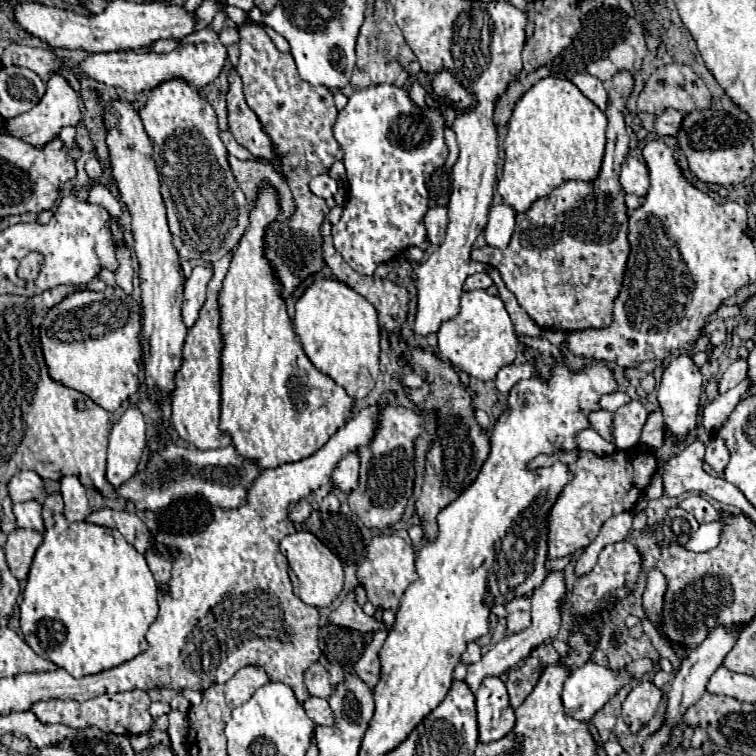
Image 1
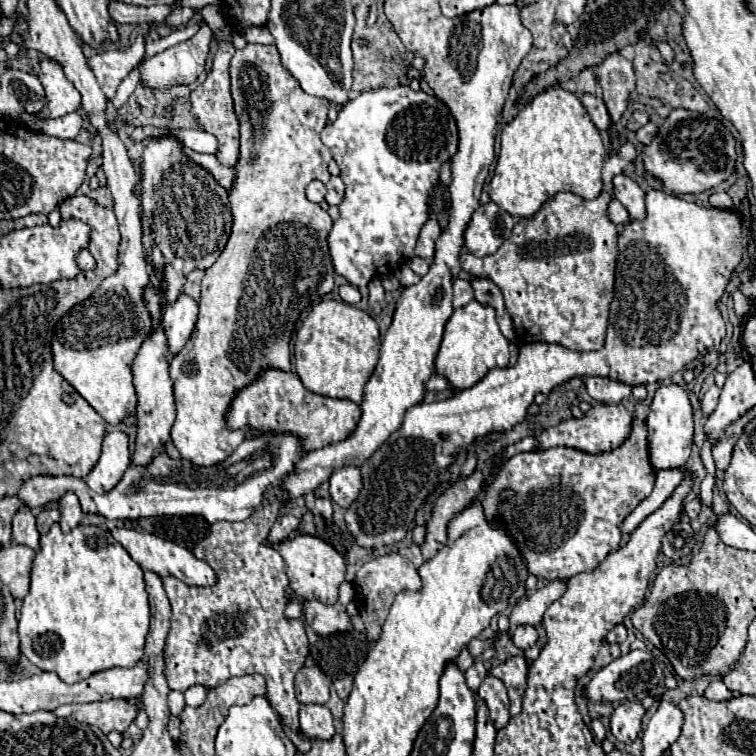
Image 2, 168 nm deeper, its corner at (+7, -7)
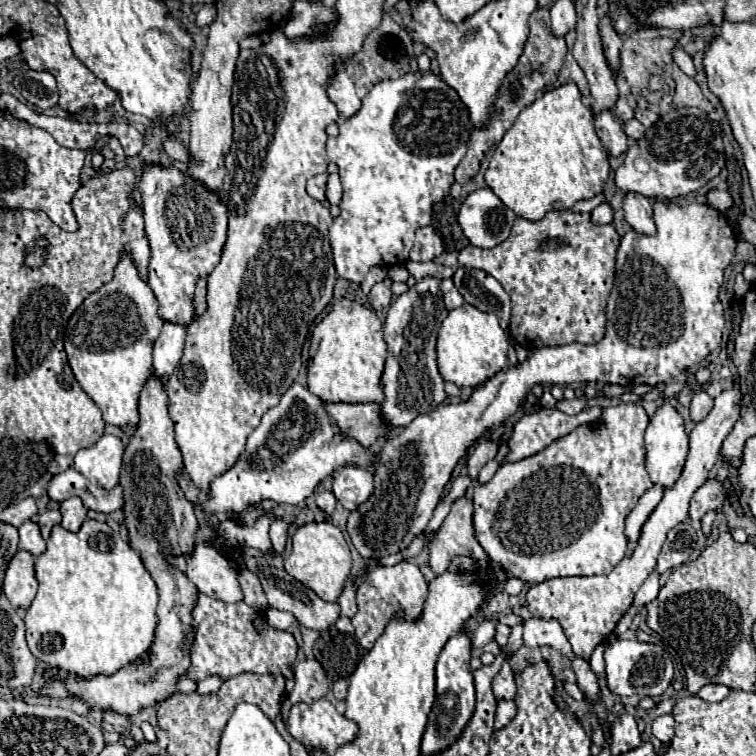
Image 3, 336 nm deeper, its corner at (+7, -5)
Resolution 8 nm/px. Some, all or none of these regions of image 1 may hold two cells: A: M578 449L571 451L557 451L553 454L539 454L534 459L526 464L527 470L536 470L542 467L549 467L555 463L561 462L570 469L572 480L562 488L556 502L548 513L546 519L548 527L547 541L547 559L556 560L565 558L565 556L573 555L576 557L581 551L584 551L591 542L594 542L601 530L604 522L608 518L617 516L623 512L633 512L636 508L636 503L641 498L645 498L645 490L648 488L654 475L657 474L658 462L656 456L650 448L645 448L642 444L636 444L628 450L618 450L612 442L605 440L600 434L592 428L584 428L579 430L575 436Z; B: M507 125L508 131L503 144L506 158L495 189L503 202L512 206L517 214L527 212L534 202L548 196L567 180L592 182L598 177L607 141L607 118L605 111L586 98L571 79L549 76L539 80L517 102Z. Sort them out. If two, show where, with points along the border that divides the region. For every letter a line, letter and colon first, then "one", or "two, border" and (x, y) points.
A: two, border (578, 449), (593, 451), (598, 454), (610, 453), (616, 449)
B: one

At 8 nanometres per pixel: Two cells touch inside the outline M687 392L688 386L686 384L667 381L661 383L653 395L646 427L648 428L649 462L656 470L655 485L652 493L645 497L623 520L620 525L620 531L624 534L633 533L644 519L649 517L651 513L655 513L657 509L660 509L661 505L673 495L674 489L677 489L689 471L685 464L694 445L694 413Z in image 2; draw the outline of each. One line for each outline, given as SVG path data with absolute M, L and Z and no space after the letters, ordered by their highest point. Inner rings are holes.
M661 383L653 395L651 411L646 420L648 428L649 462L655 470L685 466L693 447L693 409L689 401L688 386L684 383Z
M682 466L675 469L660 469L656 470L656 480L653 486L652 493L643 499L620 525L620 531L622 533L630 534L639 527L644 519L649 517L651 513L655 513L657 509L661 508L661 505L671 497L674 493L674 489L681 484L681 481L685 479L688 468Z

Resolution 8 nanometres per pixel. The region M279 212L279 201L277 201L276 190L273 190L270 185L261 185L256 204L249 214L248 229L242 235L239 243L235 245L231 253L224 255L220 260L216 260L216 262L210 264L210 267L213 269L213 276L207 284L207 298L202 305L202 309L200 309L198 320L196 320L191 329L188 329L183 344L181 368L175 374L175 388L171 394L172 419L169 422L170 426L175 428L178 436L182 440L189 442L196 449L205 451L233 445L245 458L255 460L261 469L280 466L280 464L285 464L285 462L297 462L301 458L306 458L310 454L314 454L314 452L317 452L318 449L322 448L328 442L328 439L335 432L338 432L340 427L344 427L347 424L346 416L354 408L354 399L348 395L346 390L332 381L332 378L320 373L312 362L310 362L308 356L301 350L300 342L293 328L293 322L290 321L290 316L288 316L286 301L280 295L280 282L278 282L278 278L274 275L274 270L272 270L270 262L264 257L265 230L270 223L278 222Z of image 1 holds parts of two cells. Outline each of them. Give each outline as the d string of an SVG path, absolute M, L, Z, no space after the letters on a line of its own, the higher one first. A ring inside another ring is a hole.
M261 185L256 204L249 214L248 229L246 229L239 243L237 243L231 251L232 261L230 261L219 293L221 334L224 343L221 354L221 414L219 427L220 430L232 437L232 445L239 453L244 455L245 458L255 460L261 469L280 466L280 464L285 464L285 462L297 462L301 458L306 458L310 456L310 454L314 454L314 452L317 452L318 449L322 448L322 446L328 442L328 439L332 437L335 432L338 432L340 427L344 427L345 424L347 424L346 416L348 416L354 408L354 399L348 395L346 390L332 381L332 378L320 373L312 362L310 362L308 356L301 350L300 342L293 328L293 322L290 321L290 316L288 316L286 301L282 298L282 295L280 295L280 282L278 282L278 278L274 275L274 270L272 270L270 262L264 257L265 230L270 223L278 222L279 212L279 201L277 201L276 190L273 190L270 185Z
M228 253L211 263L213 276L207 284L207 298L200 309L199 318L188 329L184 344L180 370L175 374L175 388L171 394L170 426L175 428L178 436L196 449L214 450L232 445L232 437L220 430L221 414L221 354L224 347L221 334L221 313L219 293L225 274L232 261Z

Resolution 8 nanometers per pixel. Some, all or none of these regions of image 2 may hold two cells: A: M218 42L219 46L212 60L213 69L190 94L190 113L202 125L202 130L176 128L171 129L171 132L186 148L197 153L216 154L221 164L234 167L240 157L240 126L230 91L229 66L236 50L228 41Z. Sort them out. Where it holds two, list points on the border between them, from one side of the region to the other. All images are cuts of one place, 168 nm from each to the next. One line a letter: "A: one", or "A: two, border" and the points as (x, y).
A: two, border (202, 130), (210, 132), (218, 140), (216, 153)

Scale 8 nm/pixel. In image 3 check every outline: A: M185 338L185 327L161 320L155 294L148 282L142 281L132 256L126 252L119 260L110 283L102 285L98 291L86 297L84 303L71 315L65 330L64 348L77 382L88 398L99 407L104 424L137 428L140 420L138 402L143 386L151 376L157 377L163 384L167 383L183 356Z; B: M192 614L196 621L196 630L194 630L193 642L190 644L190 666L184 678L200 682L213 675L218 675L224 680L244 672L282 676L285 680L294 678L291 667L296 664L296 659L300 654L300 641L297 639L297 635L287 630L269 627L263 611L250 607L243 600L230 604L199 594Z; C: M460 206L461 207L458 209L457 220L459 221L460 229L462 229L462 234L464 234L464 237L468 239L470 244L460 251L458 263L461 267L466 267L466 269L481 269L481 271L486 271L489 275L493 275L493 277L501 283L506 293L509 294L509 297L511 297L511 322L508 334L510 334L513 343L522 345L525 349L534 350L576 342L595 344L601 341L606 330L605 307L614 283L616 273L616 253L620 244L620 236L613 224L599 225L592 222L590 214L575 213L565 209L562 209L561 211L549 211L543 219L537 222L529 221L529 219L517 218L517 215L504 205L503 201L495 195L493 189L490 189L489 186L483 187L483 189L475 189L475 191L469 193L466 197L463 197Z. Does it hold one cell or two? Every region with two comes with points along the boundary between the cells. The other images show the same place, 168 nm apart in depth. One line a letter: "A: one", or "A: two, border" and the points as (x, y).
A: two, border (164, 322), (152, 344), (152, 375)
B: one
C: two, border (516, 217), (508, 235), (495, 246), (483, 248), (469, 244)

